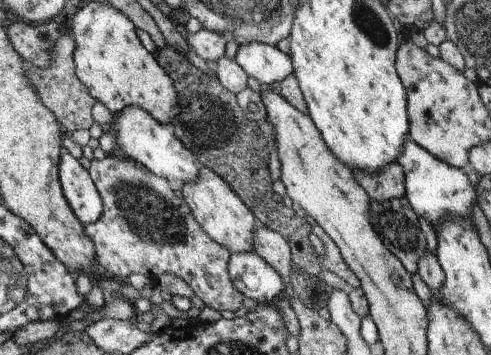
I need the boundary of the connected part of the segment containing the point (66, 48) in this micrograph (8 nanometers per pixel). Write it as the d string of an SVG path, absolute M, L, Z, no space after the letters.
M65 33L56 39L49 63L36 64L25 63L24 72L31 85L35 88L37 95L40 97L41 103L53 112L58 125L62 131L75 131L76 129L89 129L92 124L91 107L93 107L95 99L88 92L88 89L79 81L75 75L74 61L72 51L74 41L70 33Z

